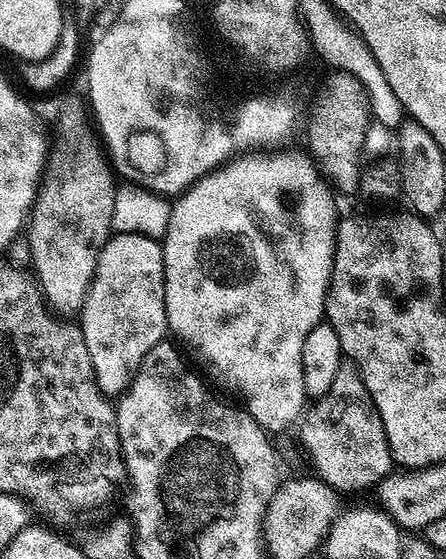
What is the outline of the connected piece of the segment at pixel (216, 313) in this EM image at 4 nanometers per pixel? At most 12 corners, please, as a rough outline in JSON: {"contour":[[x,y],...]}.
{"contour":[[254,152],[171,203],[168,329],[262,429],[306,409],[336,202]]}

